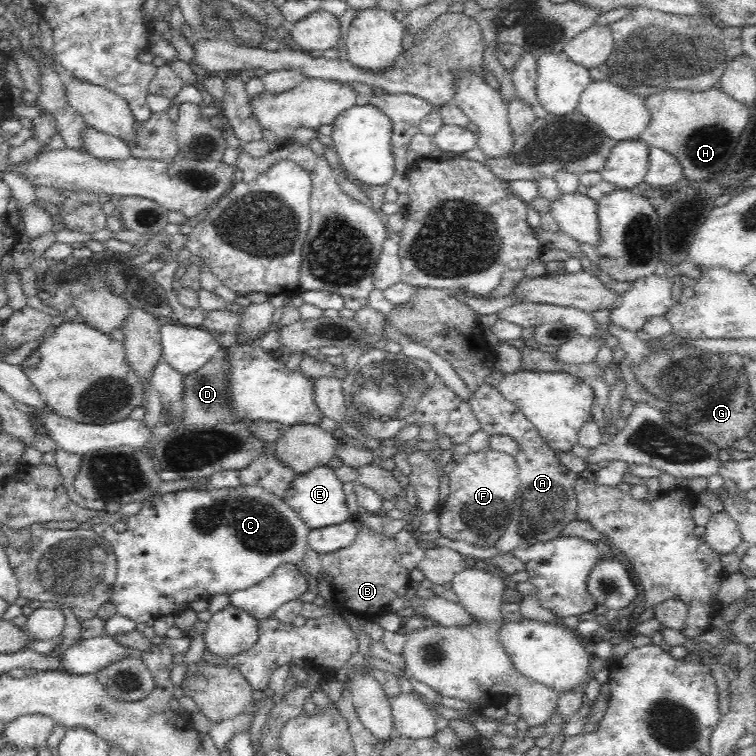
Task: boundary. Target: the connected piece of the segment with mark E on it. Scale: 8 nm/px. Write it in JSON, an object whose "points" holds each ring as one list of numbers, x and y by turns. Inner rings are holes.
{"points":[[318,466,294,480,293,486,286,492,283,501,300,515,308,529,326,528,352,520,348,511,343,484,338,480,335,470,328,466]]}

